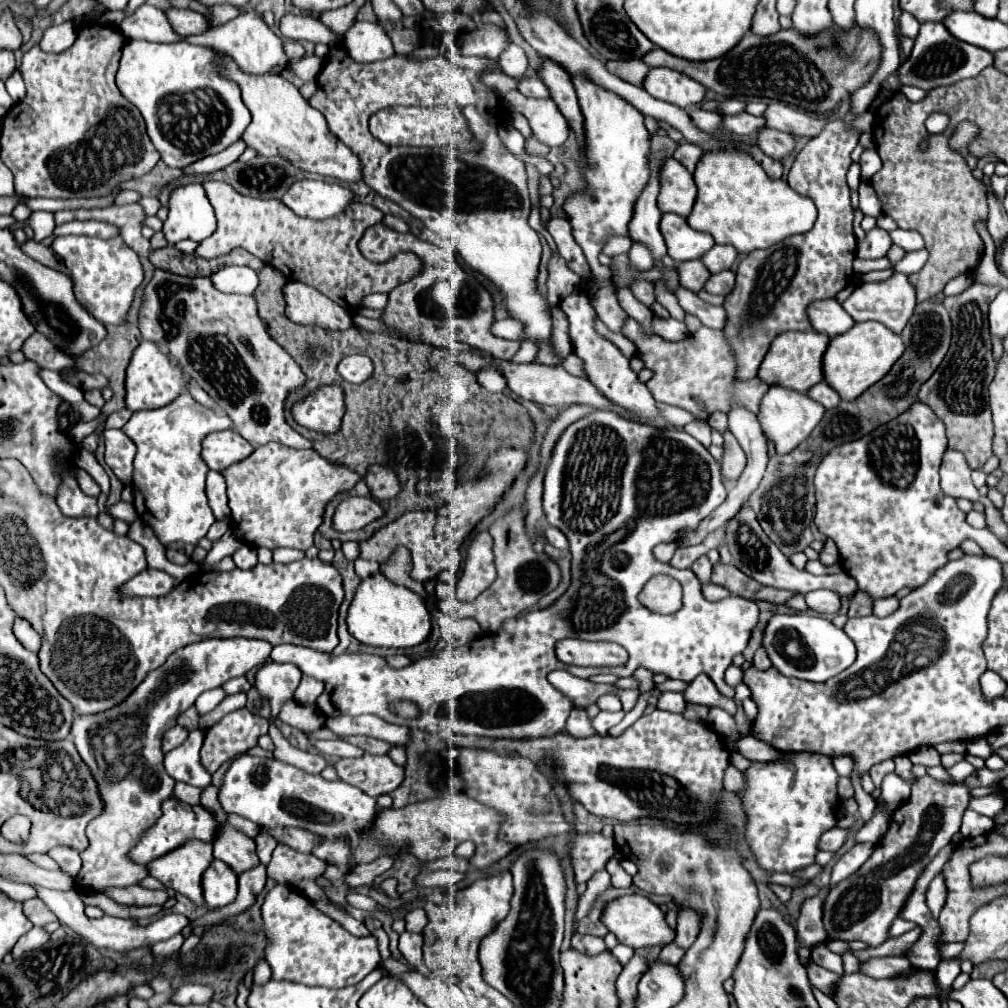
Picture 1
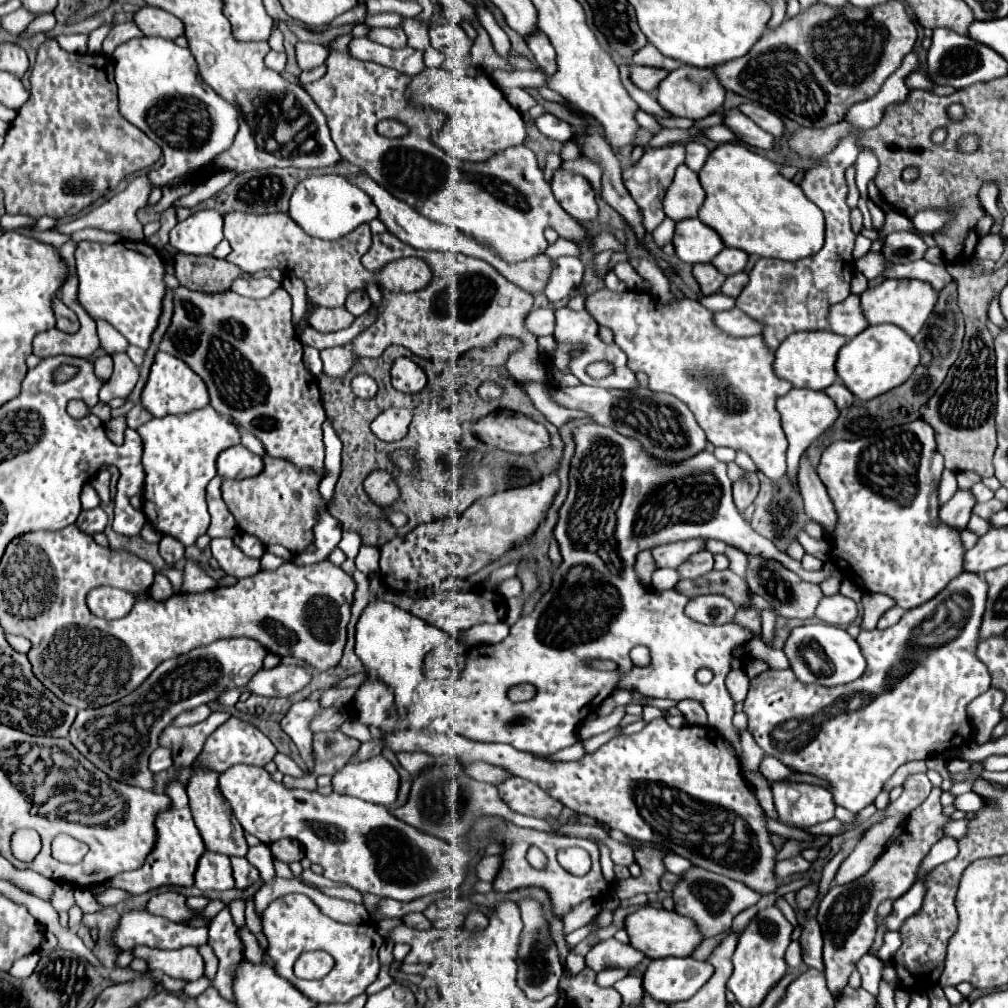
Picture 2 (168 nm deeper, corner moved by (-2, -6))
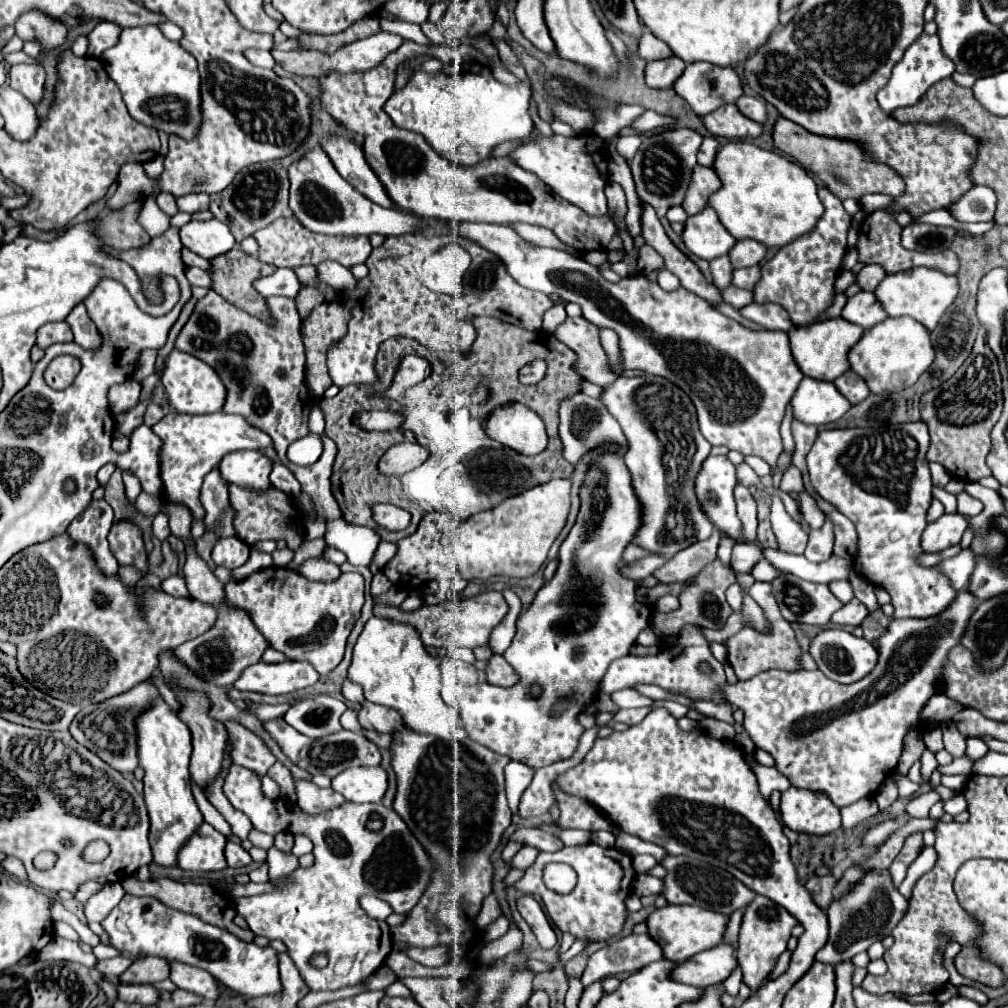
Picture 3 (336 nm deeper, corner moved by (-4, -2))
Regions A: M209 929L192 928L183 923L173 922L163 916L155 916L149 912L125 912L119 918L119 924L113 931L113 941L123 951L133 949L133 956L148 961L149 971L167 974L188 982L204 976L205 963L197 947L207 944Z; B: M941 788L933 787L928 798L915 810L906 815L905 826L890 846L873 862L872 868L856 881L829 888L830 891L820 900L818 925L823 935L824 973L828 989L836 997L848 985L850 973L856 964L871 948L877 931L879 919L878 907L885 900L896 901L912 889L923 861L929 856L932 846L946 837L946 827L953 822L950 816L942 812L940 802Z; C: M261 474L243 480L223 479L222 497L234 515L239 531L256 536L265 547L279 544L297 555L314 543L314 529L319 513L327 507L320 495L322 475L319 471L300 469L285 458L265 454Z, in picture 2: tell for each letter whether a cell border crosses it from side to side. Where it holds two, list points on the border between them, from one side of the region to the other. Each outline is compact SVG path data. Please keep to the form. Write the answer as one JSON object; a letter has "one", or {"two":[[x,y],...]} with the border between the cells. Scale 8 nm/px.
{"A":{"two":[[196,947],[186,945],[174,949],[165,949],[139,944],[133,949]]},"B":"one","C":"one"}

